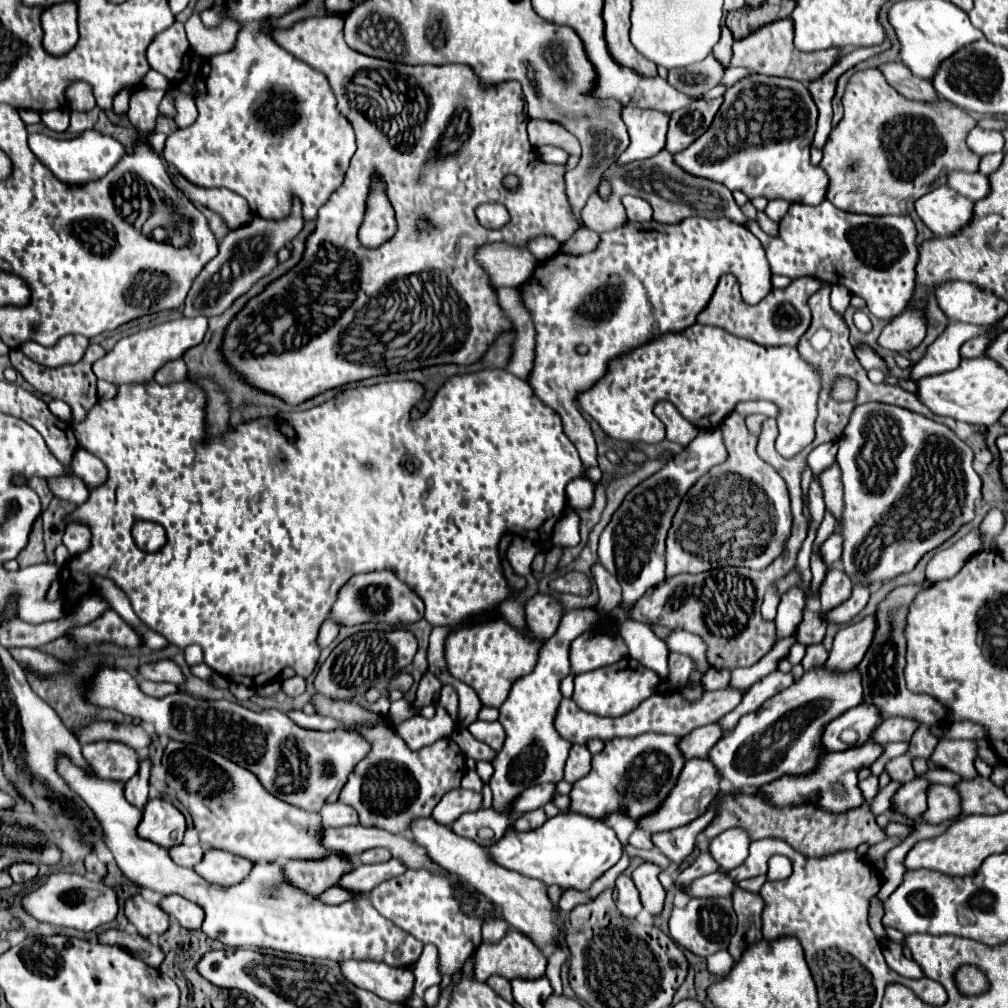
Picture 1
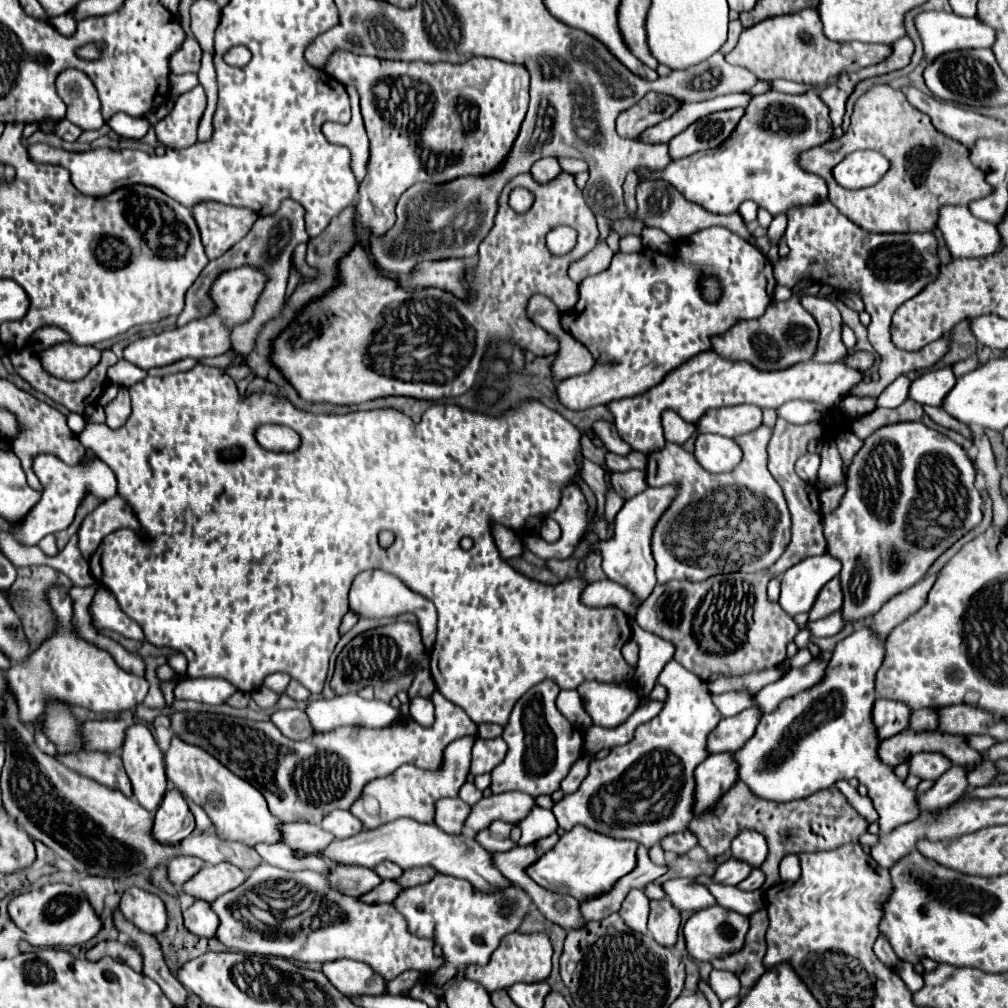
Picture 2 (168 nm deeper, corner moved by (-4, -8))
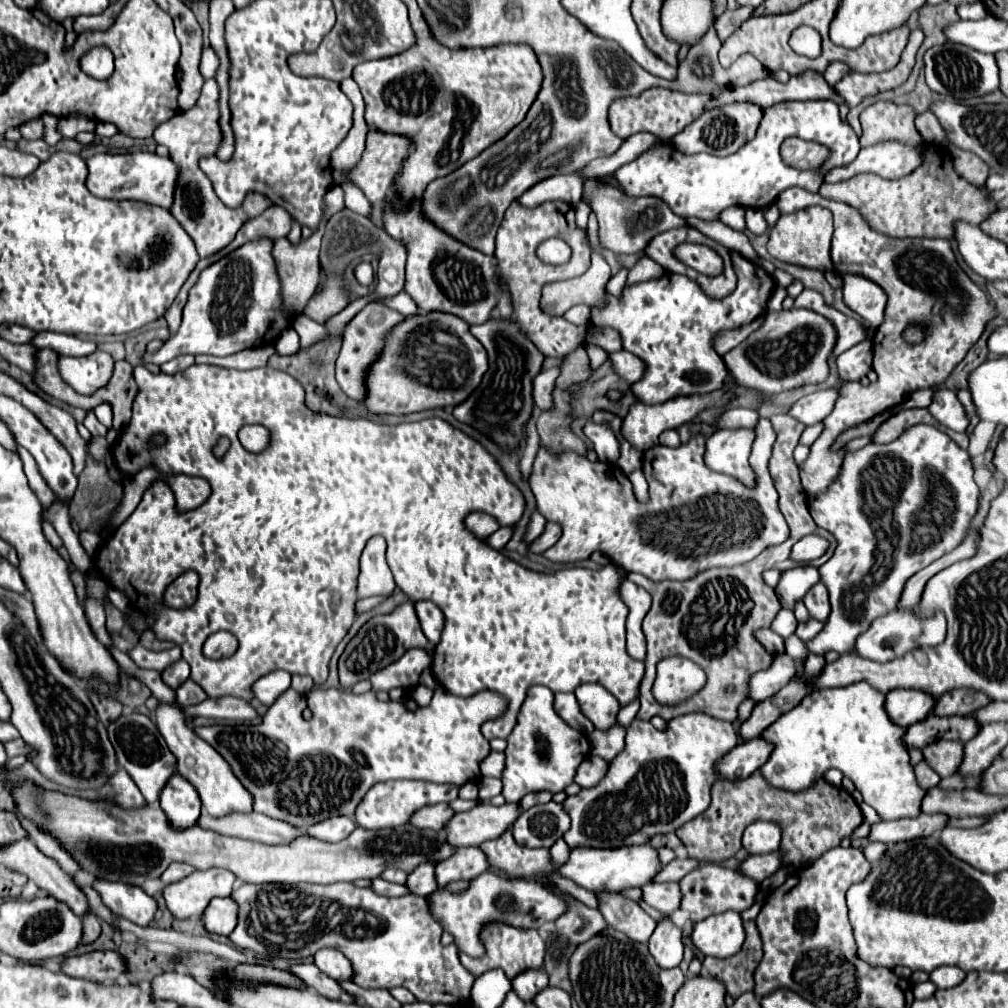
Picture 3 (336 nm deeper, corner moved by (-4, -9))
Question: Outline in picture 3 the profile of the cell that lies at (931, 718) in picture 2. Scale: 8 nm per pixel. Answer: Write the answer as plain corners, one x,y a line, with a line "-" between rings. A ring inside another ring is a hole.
955,689
945,693
937,699
933,707
933,715
937,717
951,717
951,715
969,715
973,709
979,709
981,705
987,705
989,697
971,689

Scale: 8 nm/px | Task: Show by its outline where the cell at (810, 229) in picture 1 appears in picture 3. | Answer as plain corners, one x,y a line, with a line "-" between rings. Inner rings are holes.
787,189
785,193
781,193
781,197
777,197
777,207
779,207
781,215
791,215
791,213
807,209
811,205
827,207
833,213
833,221
835,221
835,231
833,231
833,239
831,239
833,273
839,275
839,277
861,275
861,277
877,283
887,295
883,323
875,329
875,335
871,339
871,343
873,343
873,371
877,373
879,379
867,386
848,382
839,387
839,397
835,401
835,407
823,421
825,429
817,437
817,441
811,445
809,459
801,465
801,485
807,491
807,495
817,497
817,495
827,491
827,487
837,479
837,475
841,471
843,451
837,451
837,453
829,451
835,437
839,433
843,433
845,429
849,429
853,425
859,425
859,423
875,417
877,413
881,413
885,409
893,409
895,405
907,401
909,395
917,389
927,389
927,387
933,387
933,385
941,385
947,379
947,375
955,369
955,365
965,357
965,353
977,343
977,339
981,337
981,333
985,329
985,323
995,317
995,309
993,309
993,305
989,305
985,293
957,265
955,255
953,255
951,245
949,245
947,239
895,239
893,241
893,239
873,231
853,207
849,207
845,203
829,201
829,199
821,197
819,193
805,193
805,189
-
907,323
931,325
927,329
925,343
909,345
901,339
901,331
905,329

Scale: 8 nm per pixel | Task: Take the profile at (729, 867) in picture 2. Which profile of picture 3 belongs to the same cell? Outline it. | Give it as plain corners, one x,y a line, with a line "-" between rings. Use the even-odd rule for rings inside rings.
769,853
769,855
749,855
739,867
737,871
743,873
745,877
761,883
765,881
769,875
773,875
777,869
781,867
781,853

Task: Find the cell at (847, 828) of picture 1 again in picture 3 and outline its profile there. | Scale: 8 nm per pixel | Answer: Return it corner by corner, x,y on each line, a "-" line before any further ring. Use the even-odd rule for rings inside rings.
759,773
745,781
717,781
711,787
713,801
705,813
679,827
675,833
689,851
689,857
701,863
721,863
741,849
743,829
753,821
771,821
781,827
781,851
785,853
785,867
805,869
821,853
841,845
863,823
863,813
855,799
841,787
829,785
825,779
817,781
805,793
785,793
769,789

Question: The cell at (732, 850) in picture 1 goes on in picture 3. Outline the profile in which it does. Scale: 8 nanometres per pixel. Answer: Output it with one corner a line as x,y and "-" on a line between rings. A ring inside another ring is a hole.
757,821
751,823
743,833
743,849
751,855
765,855
779,849
781,833
775,823

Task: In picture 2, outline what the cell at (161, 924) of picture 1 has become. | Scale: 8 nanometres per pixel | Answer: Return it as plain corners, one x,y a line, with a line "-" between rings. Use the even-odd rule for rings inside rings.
129,888
119,900
119,910
133,922
139,930
147,934
159,934
167,926
165,904
157,894
145,892
141,888

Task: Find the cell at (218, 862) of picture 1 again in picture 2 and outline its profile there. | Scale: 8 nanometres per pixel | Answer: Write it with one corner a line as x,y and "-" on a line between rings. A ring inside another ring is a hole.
221,862
217,866
203,866
189,882
183,884
183,894
195,898
213,902
221,894
237,888
245,880
245,872
241,872
237,866
229,862

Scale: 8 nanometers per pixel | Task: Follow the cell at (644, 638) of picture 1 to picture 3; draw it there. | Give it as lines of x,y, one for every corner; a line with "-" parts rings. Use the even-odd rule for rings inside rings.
693,711
667,721
663,731
657,731
649,721
633,719
627,727
625,749
609,763
605,777
589,789
581,789
563,801
565,813
571,817
571,827
563,835
569,847
621,847
621,845
641,845
649,843
653,835
677,831
699,813
703,813
711,803
711,785
717,781
713,765
729,749
737,745
737,733
733,723
715,719
703,711

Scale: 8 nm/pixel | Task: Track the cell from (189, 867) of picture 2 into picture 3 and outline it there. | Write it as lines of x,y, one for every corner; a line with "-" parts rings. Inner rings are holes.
171,863
167,869
165,869
165,873
161,875
161,881
165,883
165,885
171,885
171,883
177,883
177,881
181,881
183,877
187,877
187,875
191,875
195,869
191,867
191,865
187,865
187,863

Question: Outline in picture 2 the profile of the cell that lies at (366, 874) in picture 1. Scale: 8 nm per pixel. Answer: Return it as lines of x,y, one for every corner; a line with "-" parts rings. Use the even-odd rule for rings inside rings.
411,868
411,870
405,870
401,878
397,878
397,882
403,886
403,888
411,888
411,886
419,886
419,884
425,884
429,882
433,876
437,876
439,872
433,872
433,868

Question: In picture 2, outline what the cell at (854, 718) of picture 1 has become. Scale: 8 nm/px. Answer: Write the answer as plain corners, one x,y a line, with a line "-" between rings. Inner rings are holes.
879,698
873,708
873,724
877,728
879,740
895,736
909,726
911,708
901,704
899,700
885,700

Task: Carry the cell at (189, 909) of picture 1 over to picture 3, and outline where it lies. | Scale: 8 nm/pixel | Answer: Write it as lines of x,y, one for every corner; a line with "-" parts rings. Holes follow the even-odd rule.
215,897
203,911
201,921
209,933
229,935
231,929
237,925
237,905
231,901
231,897

